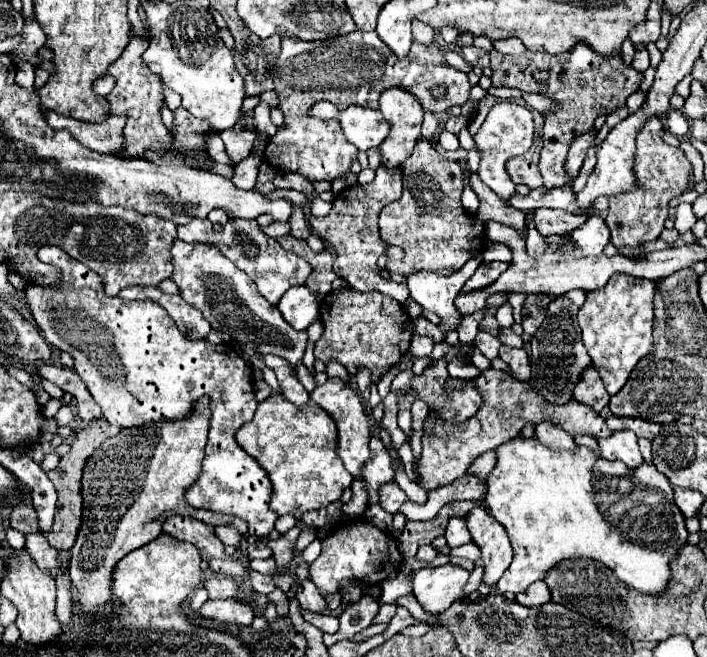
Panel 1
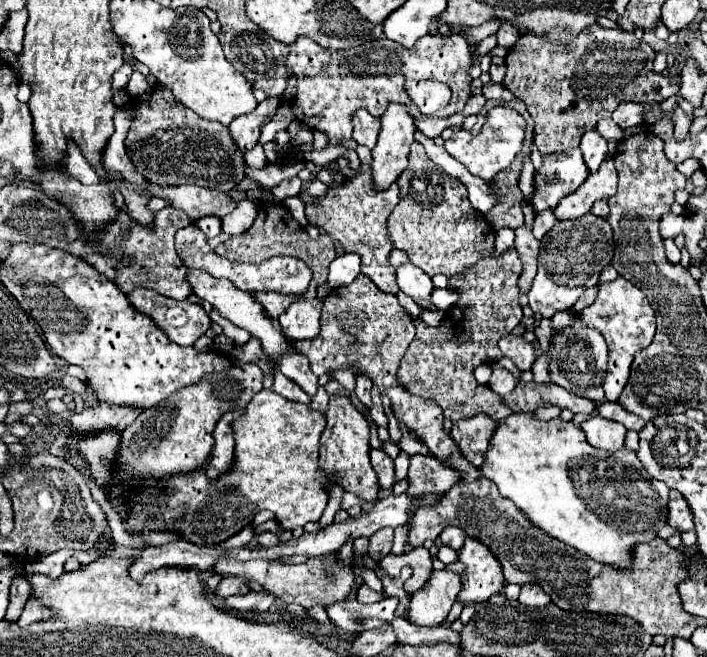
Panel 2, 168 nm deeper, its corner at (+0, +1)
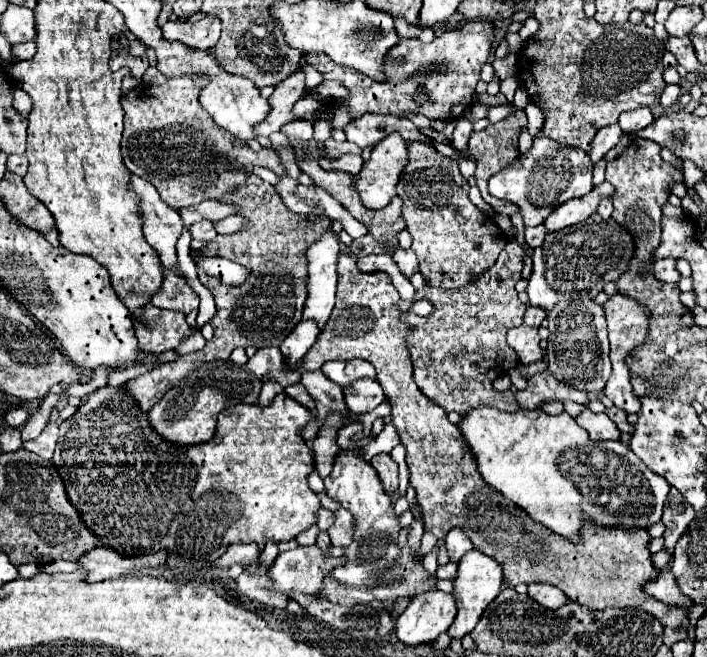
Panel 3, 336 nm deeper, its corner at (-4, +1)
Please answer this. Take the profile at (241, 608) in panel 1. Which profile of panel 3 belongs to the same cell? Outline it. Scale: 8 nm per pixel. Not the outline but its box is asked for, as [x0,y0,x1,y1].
[267,545,343,595]

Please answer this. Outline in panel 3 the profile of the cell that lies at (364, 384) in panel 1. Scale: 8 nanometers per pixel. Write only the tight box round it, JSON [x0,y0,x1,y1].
[343,379,385,415]

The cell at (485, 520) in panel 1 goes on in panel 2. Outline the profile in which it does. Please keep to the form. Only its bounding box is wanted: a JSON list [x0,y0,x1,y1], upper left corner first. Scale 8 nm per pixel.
[459,537,505,605]

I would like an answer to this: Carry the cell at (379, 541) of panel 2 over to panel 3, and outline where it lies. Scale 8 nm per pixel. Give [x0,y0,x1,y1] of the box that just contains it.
[325,449,401,587]

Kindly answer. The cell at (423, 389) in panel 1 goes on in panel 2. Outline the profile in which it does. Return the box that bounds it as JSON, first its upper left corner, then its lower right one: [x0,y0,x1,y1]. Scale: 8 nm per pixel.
[397,249,523,423]

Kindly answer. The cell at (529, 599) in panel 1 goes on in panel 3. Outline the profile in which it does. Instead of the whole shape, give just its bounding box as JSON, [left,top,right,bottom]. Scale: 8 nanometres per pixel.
[529,583,569,609]

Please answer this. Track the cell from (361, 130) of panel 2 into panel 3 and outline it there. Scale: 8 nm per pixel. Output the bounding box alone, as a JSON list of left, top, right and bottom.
[343,113,425,147]

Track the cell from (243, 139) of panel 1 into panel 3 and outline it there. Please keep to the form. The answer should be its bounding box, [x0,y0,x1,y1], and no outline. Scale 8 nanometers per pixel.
[255,69,305,137]

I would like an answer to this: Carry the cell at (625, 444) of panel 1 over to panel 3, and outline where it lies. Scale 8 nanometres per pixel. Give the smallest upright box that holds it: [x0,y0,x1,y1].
[575,409,619,441]

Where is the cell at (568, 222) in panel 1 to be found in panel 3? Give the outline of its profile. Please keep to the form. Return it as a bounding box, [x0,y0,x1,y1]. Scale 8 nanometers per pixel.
[525,225,545,249]

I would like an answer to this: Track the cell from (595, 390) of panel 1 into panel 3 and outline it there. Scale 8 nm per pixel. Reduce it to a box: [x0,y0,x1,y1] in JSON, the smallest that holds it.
[545,299,611,393]

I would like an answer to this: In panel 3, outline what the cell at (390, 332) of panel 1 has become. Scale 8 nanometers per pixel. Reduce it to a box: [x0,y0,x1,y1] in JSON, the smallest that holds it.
[247,255,689,629]

